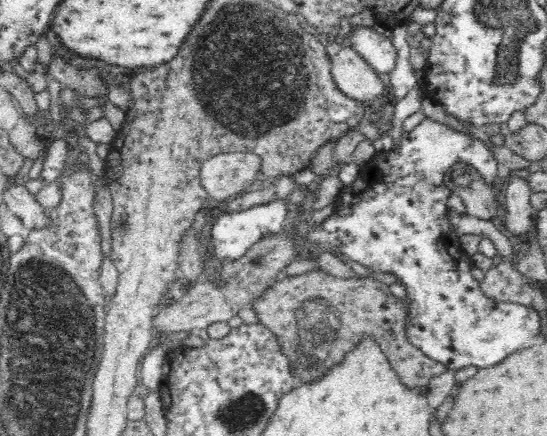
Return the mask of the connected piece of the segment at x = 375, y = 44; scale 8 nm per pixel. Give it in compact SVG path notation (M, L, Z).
M348 26L346 40L376 72L389 73L397 62L397 50L392 38L383 36L370 26Z

